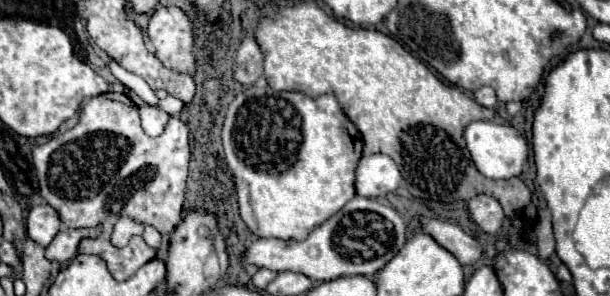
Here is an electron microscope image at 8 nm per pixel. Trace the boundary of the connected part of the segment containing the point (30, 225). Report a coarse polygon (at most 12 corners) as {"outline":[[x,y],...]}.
{"outline":[[35,206],[27,216],[27,234],[49,246],[61,230],[59,214]]}

